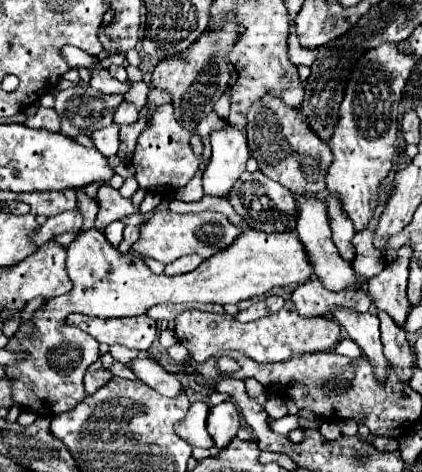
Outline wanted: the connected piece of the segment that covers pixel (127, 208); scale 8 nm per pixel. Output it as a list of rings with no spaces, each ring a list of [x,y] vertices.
[[[100,186],[98,194],[96,194],[96,202],[98,202],[98,214],[96,216],[96,228],[105,228],[112,220],[118,220],[126,214],[134,214],[138,212],[138,206],[134,206],[128,198],[122,198],[118,190],[114,190],[112,186]]]

